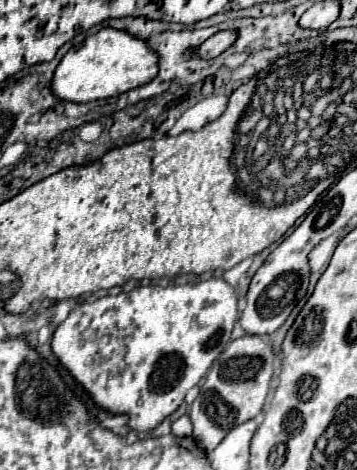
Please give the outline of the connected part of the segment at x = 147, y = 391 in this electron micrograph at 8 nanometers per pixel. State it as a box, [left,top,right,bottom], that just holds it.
[52,277,238,433]

